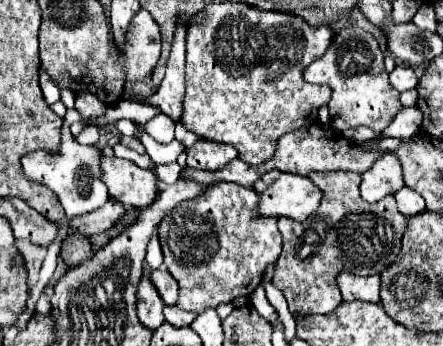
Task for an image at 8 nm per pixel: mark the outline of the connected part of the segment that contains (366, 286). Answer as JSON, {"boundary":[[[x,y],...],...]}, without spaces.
{"boundary":[[[341,272],[337,276],[337,284],[341,288],[343,300],[367,300],[367,302],[379,302],[379,276],[353,276],[349,272]]]}

